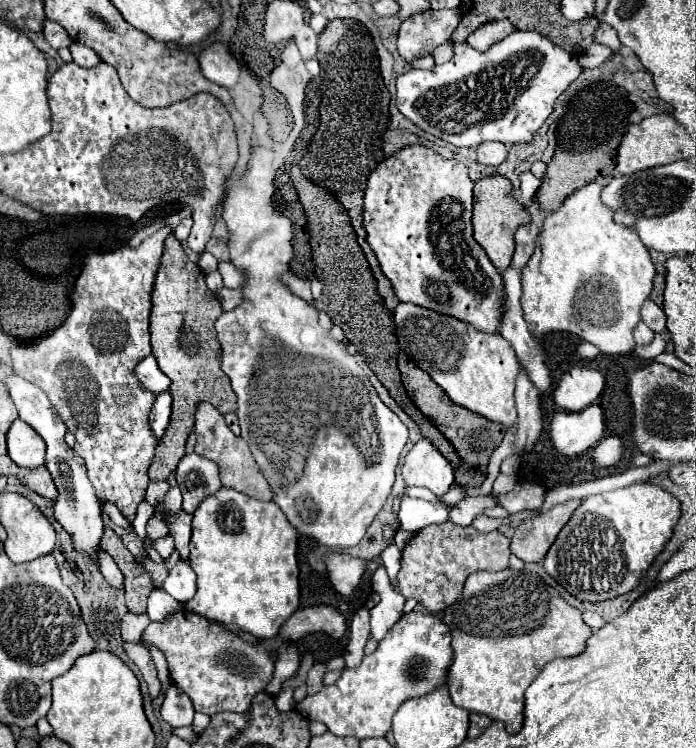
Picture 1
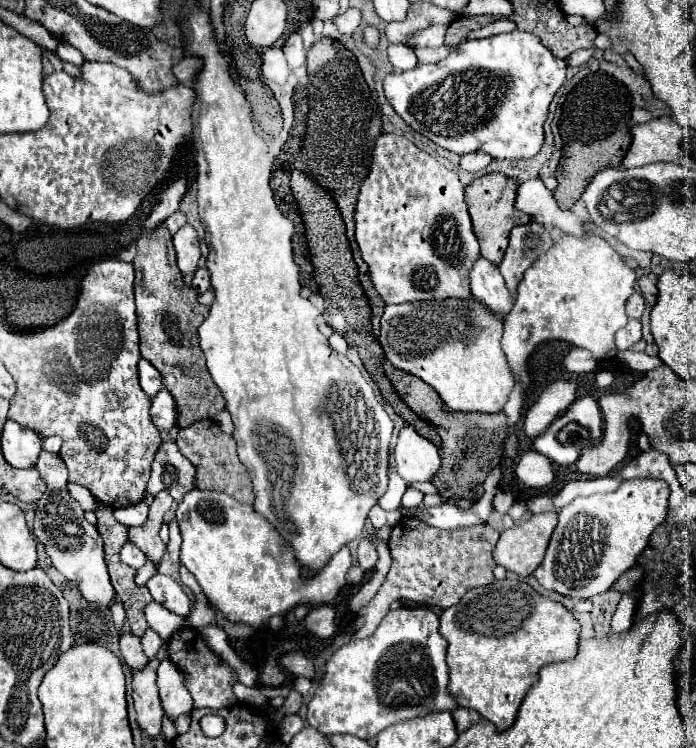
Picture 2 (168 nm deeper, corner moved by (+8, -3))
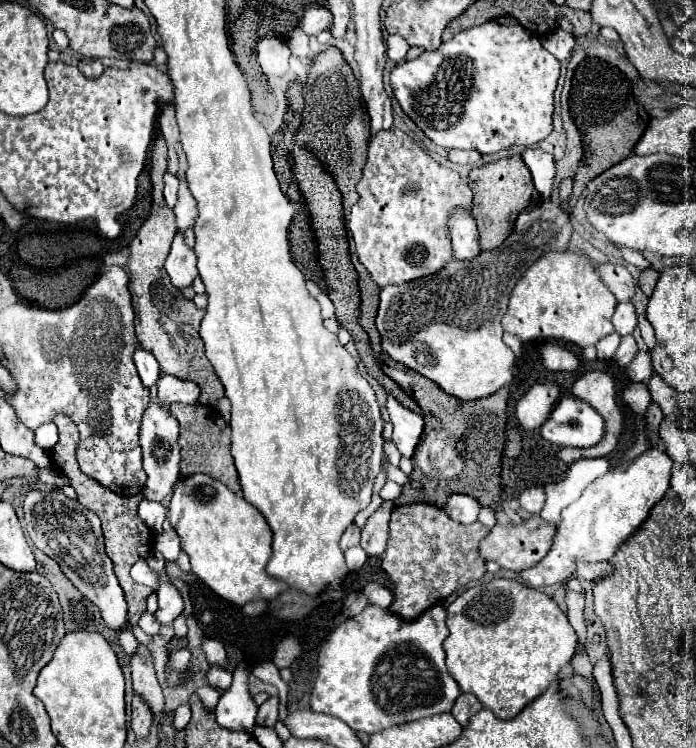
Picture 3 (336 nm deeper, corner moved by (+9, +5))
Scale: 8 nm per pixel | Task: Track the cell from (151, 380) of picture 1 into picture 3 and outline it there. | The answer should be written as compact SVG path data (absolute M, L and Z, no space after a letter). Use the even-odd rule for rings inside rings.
M137 348L135 354L133 354L133 362L135 362L137 372L139 372L139 376L141 376L141 382L143 382L147 388L151 388L153 384L157 384L161 370L159 370L159 364L157 364L157 360L155 360L153 354L149 354L149 352L143 350L143 348Z

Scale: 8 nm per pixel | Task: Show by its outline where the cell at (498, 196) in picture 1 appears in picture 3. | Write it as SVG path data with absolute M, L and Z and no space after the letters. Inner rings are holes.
M519 156L501 158L497 162L483 164L469 172L469 188L473 190L473 216L479 228L479 246L481 250L495 250L509 236L517 216L525 212L531 204L535 186L531 184L531 174Z

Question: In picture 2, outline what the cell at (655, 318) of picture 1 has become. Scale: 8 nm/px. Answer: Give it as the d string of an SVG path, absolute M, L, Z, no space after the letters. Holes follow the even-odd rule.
M634 292L634 294L628 298L628 304L626 304L628 316L634 318L634 320L640 320L642 314L644 314L644 308L646 308L646 304L644 304L642 294L640 294L640 292Z

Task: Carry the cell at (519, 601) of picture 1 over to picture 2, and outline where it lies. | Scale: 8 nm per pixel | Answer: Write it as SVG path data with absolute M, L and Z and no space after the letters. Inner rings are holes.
M506 578L500 582L494 580L482 588L470 588L460 604L444 610L440 616L440 634L448 640L446 664L450 670L450 696L458 706L480 712L480 716L490 720L498 732L504 732L514 722L526 690L538 680L538 670L544 664L576 656L580 624L560 602L538 594L530 584L518 578Z

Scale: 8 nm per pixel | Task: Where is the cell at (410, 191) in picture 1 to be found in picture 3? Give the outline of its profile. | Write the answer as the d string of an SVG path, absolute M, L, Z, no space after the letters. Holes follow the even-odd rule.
M391 128L391 132L379 132L379 136L371 138L367 164L363 168L361 182L357 184L357 192L359 200L351 208L347 226L353 234L361 264L371 272L371 278L381 288L439 272L447 260L453 260L451 238L447 236L447 212L459 204L467 204L469 208L473 196L471 188L467 186L465 178L461 178L455 170L435 162L405 132Z

